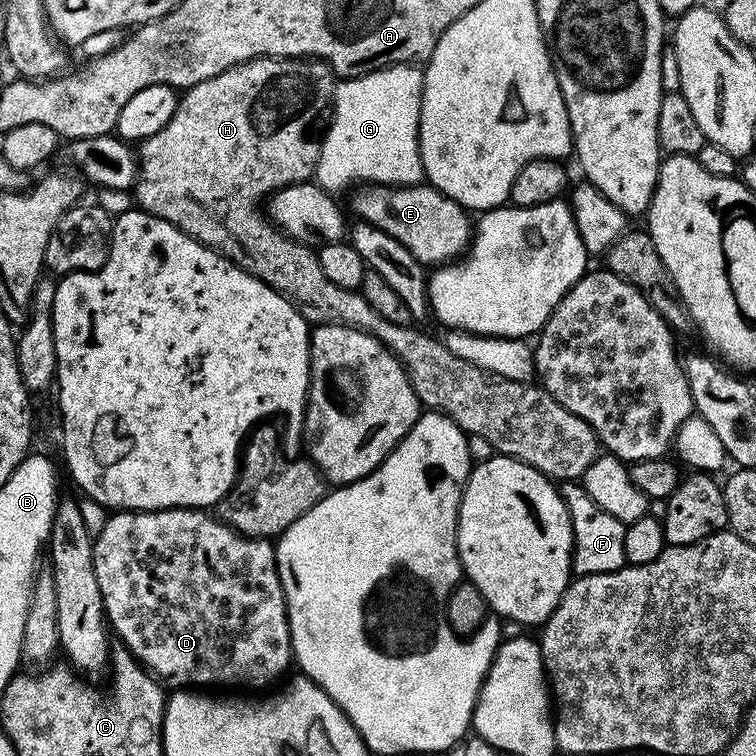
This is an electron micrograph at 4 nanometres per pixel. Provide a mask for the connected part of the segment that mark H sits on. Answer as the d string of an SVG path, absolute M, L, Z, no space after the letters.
M275 56L235 64L214 78L206 78L206 82L198 82L177 99L174 118L170 118L158 134L139 141L138 179L134 185L136 200L140 203L137 205L151 216L170 222L199 244L213 248L254 278L266 282L266 286L291 300L309 325L345 324L381 340L404 367L421 405L450 417L469 437L485 440L493 453L526 462L553 482L579 481L595 462L602 445L592 427L582 422L578 414L570 414L570 410L566 410L566 406L558 403L539 383L494 376L466 362L466 358L458 358L443 339L435 340L419 332L416 329L419 327L412 324L398 326L386 322L386 318L366 302L360 291L334 286L322 270L319 255L309 245L299 244L281 232L262 211L262 205L273 192L315 177L320 145L336 99L337 83L336 73L322 60Z

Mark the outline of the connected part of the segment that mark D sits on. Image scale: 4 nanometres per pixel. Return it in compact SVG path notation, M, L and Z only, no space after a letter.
M162 508L155 512L120 510L109 515L104 529L95 533L93 543L94 573L101 590L104 614L111 631L120 635L119 643L127 648L143 667L157 680L176 690L189 686L199 686L208 690L211 684L221 684L224 688L264 688L272 684L293 663L292 639L288 625L288 607L282 590L280 575L276 569L276 549L267 540L255 540L235 532L223 520L204 510L191 508Z

